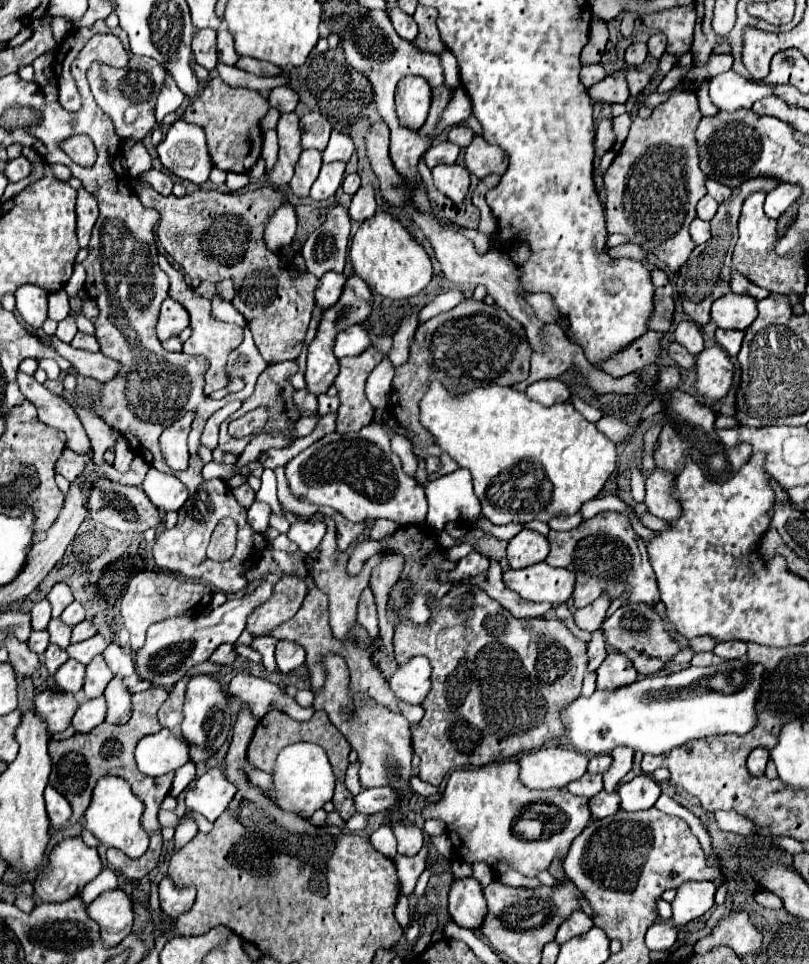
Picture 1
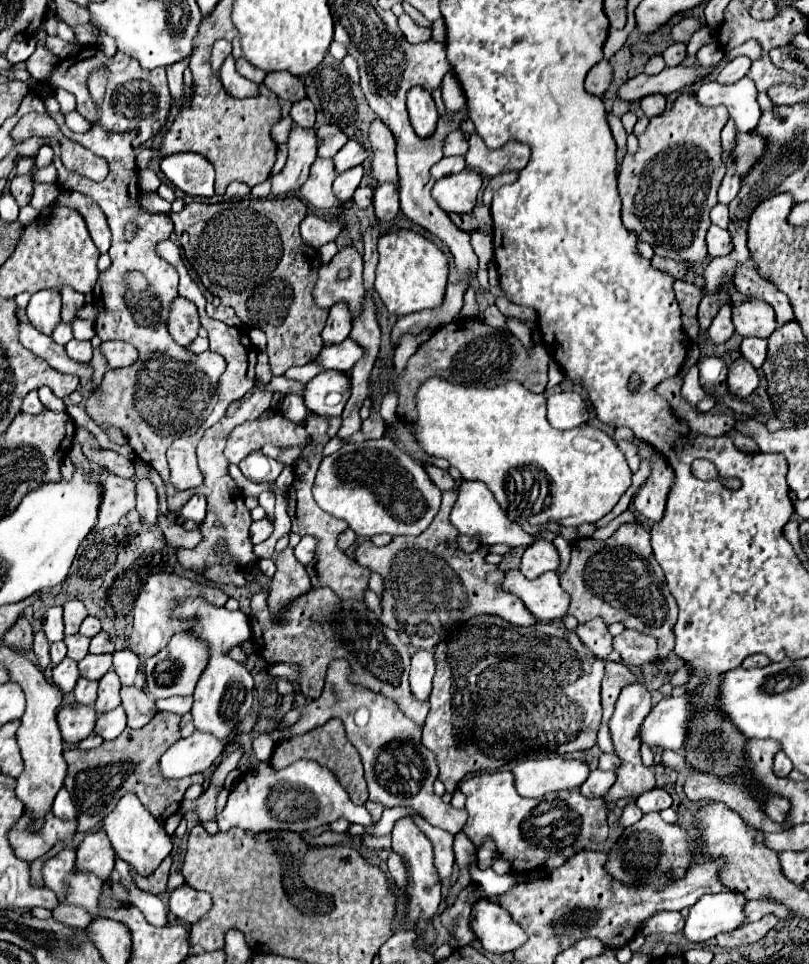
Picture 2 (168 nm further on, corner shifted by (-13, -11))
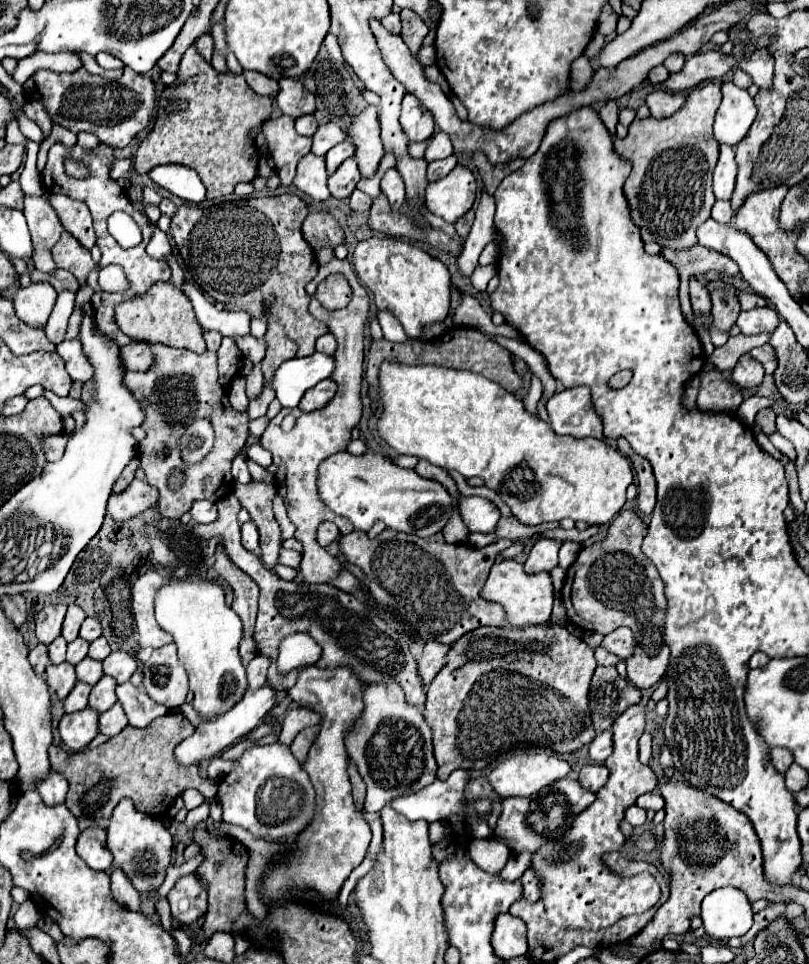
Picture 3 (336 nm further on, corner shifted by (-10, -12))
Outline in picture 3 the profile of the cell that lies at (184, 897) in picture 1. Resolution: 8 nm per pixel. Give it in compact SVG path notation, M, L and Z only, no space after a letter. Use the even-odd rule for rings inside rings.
M194 873L178 879L178 883L168 893L168 901L172 917L182 925L190 925L196 919L200 919L208 907L206 891Z

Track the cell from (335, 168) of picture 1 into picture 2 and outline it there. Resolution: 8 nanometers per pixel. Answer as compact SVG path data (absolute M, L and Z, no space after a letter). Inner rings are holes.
M355 166L347 172L341 172L337 174L335 182L333 182L333 192L335 196L341 200L341 202L347 202L351 200L355 188L361 184L361 178L363 178L363 166Z

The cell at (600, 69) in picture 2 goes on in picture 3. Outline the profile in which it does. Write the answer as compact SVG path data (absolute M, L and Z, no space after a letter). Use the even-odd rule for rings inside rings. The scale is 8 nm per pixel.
M580 57L578 61L574 61L572 65L572 73L570 73L570 87L572 91L582 91L588 87L588 83L594 77L594 67L592 61L588 57Z

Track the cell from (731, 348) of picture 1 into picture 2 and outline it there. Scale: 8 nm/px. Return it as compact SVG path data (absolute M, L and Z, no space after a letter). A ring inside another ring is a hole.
M745 338L741 342L741 354L755 368L761 368L765 358L767 358L767 340L763 340L763 338Z

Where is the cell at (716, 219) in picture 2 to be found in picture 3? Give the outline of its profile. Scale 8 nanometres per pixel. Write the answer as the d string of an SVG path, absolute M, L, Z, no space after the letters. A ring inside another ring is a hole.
M716 201L712 207L712 219L718 223L730 223L732 221L732 209L728 201Z

